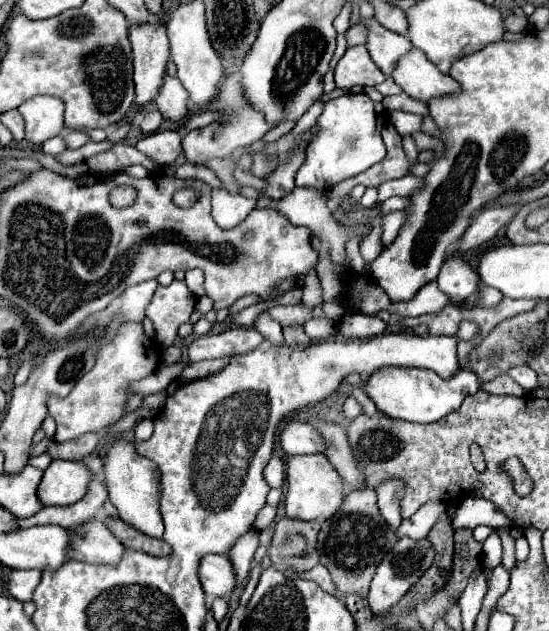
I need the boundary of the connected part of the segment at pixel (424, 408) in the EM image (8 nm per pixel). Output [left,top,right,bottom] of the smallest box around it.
[365,368,481,422]

